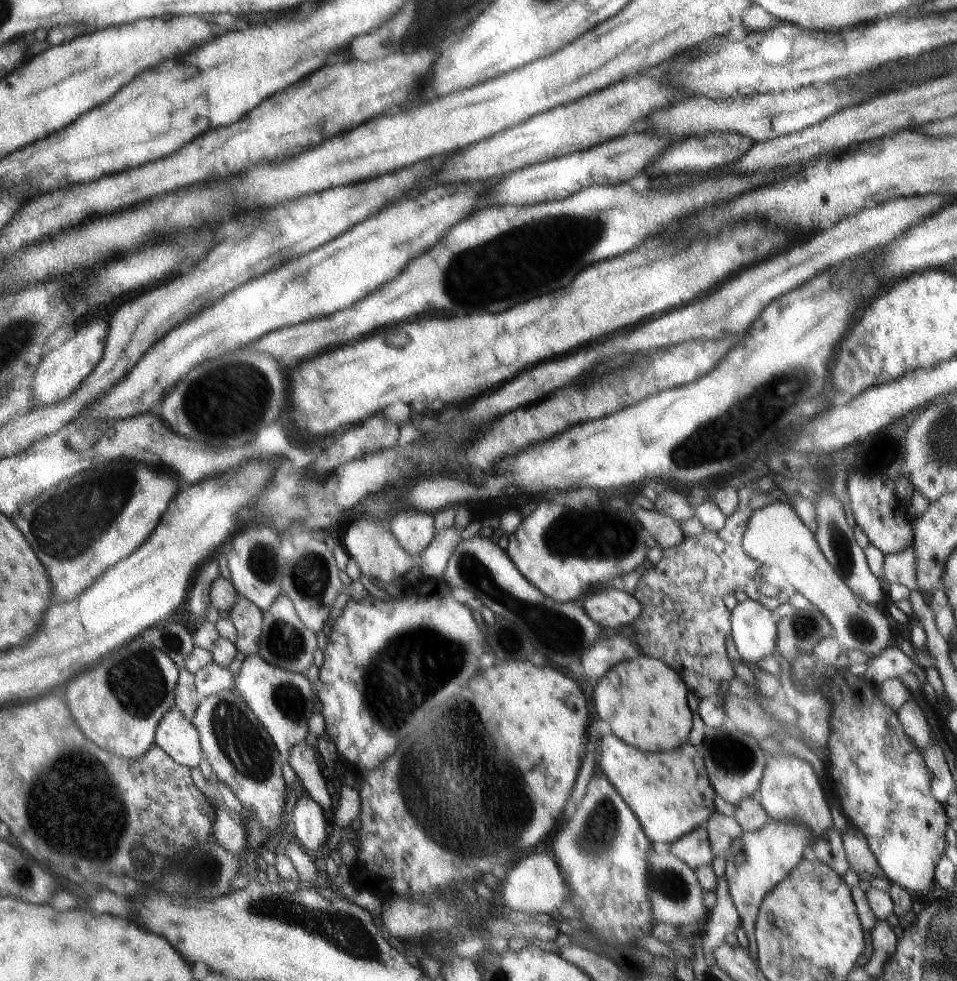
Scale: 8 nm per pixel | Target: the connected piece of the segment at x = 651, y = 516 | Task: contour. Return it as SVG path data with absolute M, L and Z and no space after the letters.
M642 508L634 510L634 514L642 524L642 528L650 532L656 538L657 545L662 546L664 550L673 548L685 538L680 522L668 514L662 514L655 509L642 510Z

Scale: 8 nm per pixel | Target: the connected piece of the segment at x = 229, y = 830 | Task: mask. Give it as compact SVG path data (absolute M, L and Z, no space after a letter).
M227 808L216 810L214 822L214 837L232 854L237 857L246 847L246 830L242 830L243 823L236 823L228 814Z

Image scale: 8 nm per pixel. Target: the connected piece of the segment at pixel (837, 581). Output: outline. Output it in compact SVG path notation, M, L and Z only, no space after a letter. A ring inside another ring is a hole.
M772 502L757 509L750 516L742 549L749 558L758 560L762 566L774 562L788 576L788 584L794 592L805 596L816 606L832 626L833 636L839 641L842 649L857 650L874 658L888 646L892 646L893 636L888 618L874 604L864 602L852 593L848 586L834 573L832 566L822 554L820 546L812 533L784 502Z

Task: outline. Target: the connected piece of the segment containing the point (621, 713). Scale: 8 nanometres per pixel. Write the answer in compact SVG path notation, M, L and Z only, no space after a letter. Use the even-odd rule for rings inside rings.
M640 655L610 668L600 678L594 698L598 716L610 724L612 732L628 746L644 752L674 750L688 740L692 730L693 713L686 702L688 688L682 678L658 658Z

